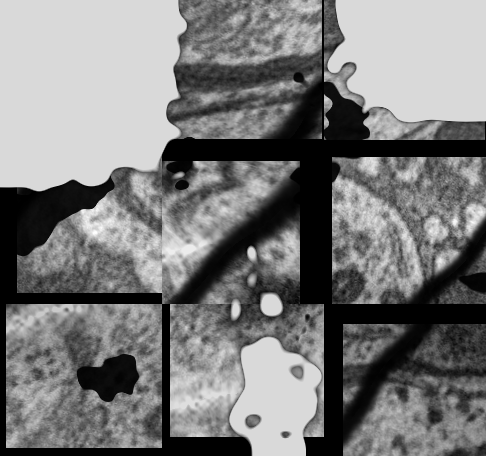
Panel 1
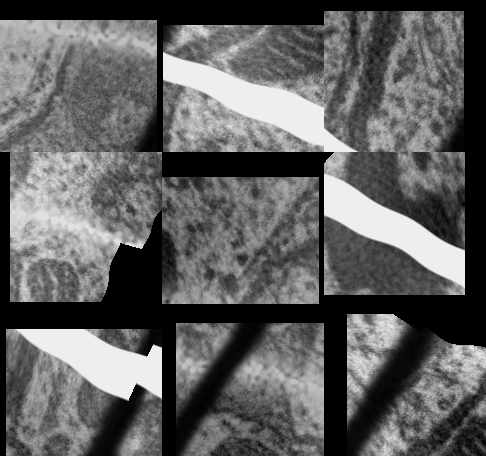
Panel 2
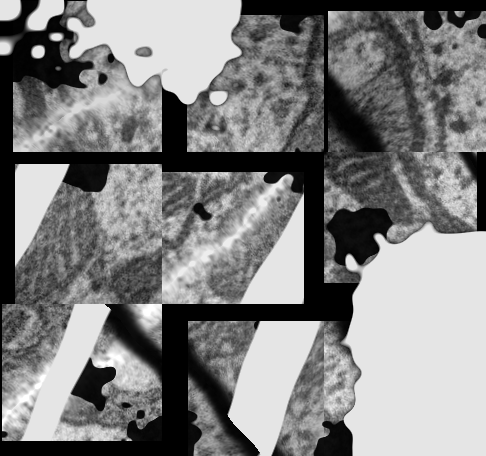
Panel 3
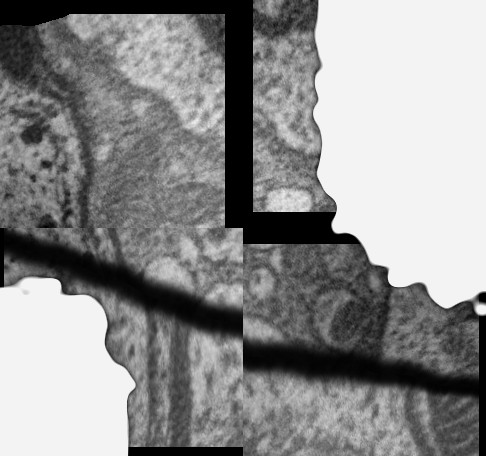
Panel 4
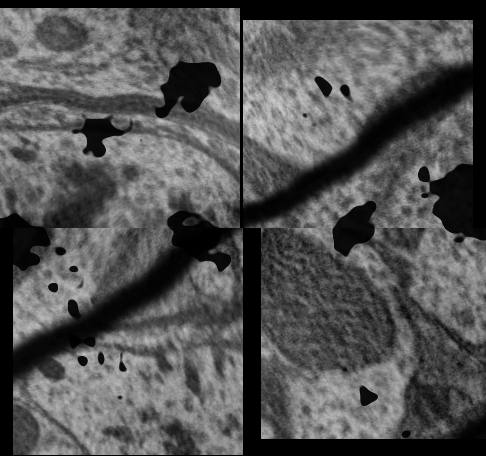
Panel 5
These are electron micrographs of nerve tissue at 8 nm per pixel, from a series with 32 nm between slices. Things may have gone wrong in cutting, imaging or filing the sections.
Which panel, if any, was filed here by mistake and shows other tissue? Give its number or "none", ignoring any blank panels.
none

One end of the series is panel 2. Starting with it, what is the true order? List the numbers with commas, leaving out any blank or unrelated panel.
2, 1, 5, 3, 4

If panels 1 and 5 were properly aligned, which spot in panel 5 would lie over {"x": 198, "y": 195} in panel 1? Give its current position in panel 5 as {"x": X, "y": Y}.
{"x": 376, "y": 243}

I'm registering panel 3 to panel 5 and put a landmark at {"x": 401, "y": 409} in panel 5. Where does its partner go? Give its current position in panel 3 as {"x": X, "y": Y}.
{"x": 93, "y": 429}

